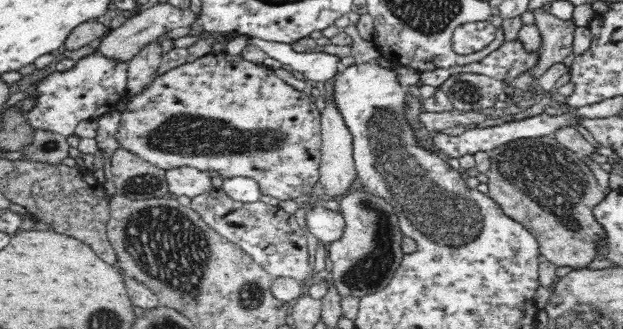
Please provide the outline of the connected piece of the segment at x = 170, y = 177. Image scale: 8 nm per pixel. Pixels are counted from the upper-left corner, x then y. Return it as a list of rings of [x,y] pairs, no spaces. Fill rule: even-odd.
[[[180,166],[165,170],[165,180],[170,194],[184,195],[191,199],[212,187],[208,172],[192,166]]]

